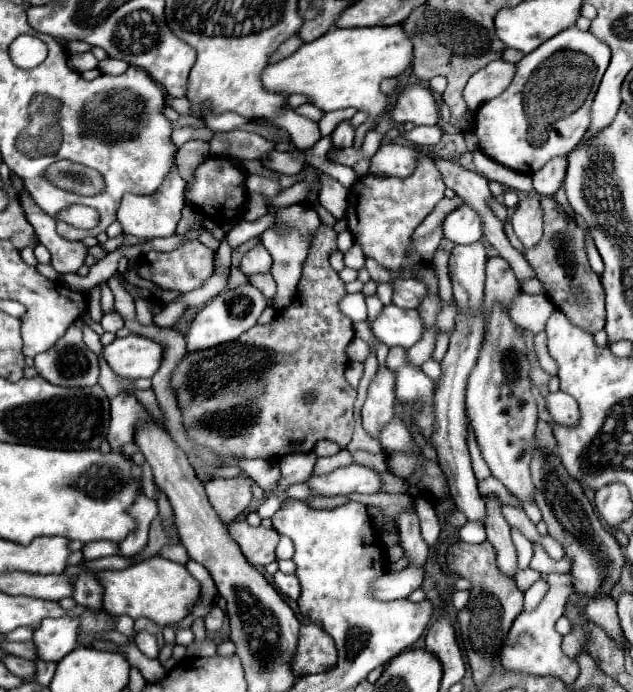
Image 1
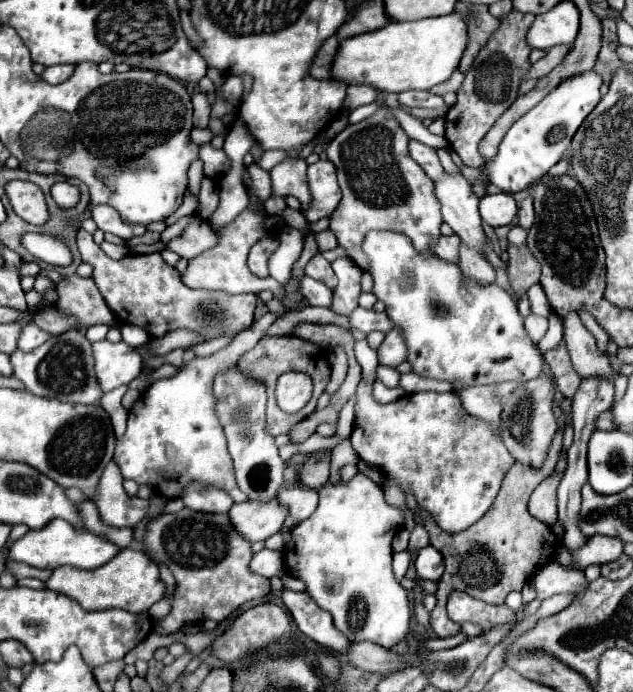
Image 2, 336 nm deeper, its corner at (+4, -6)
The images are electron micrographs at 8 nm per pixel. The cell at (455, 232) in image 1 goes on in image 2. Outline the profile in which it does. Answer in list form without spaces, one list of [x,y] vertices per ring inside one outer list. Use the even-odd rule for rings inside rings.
[[[499,192],[495,196],[487,194],[479,202],[479,212],[489,226],[493,228],[505,226],[505,224],[511,224],[513,218],[517,216],[517,202],[513,194],[505,194],[505,192]]]

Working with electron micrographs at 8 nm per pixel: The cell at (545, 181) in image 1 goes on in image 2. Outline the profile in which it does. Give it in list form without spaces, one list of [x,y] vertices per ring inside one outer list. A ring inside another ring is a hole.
[[[531,196],[521,202],[519,214],[517,214],[517,224],[523,230],[529,230],[531,228],[531,224],[533,224],[533,200],[531,200]]]

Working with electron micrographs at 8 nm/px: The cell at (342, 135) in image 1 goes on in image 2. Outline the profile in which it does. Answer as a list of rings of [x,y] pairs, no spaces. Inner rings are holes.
[[[319,160],[307,168],[307,186],[311,194],[305,218],[309,222],[319,222],[337,208],[341,200],[341,190],[335,176],[335,166],[329,160]]]

